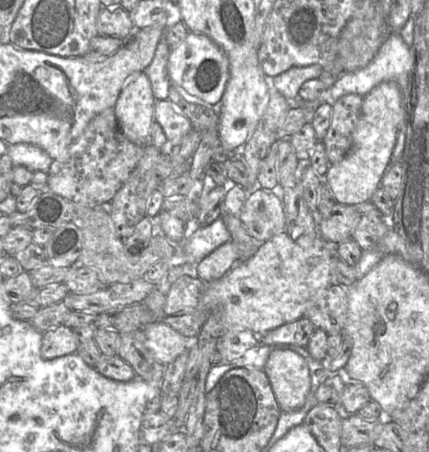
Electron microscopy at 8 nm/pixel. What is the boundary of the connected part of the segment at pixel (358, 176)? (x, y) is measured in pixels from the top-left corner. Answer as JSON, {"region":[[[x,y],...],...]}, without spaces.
{"region":[[[383,82],[364,98],[360,116],[353,132],[350,151],[338,163],[331,164],[323,177],[332,189],[337,202],[355,205],[370,201],[390,166],[397,134],[407,120],[407,110],[399,87],[393,82]]]}

